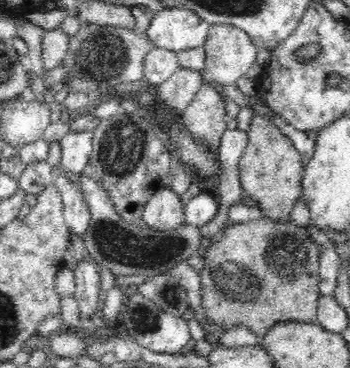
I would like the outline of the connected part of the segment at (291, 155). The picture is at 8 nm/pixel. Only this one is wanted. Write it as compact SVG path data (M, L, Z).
M255 116L249 130L250 143L239 162L239 182L261 211L263 218L284 224L303 196L304 161L294 143L264 116Z

